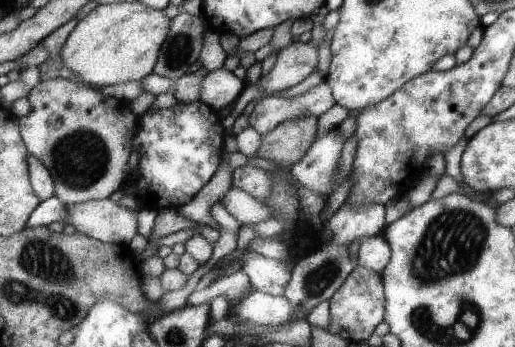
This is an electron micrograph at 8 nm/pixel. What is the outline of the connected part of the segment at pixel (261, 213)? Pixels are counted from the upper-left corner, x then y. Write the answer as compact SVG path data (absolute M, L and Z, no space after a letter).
M230 186L220 202L236 218L240 225L254 225L274 216L274 211L265 202L256 200L249 192Z

